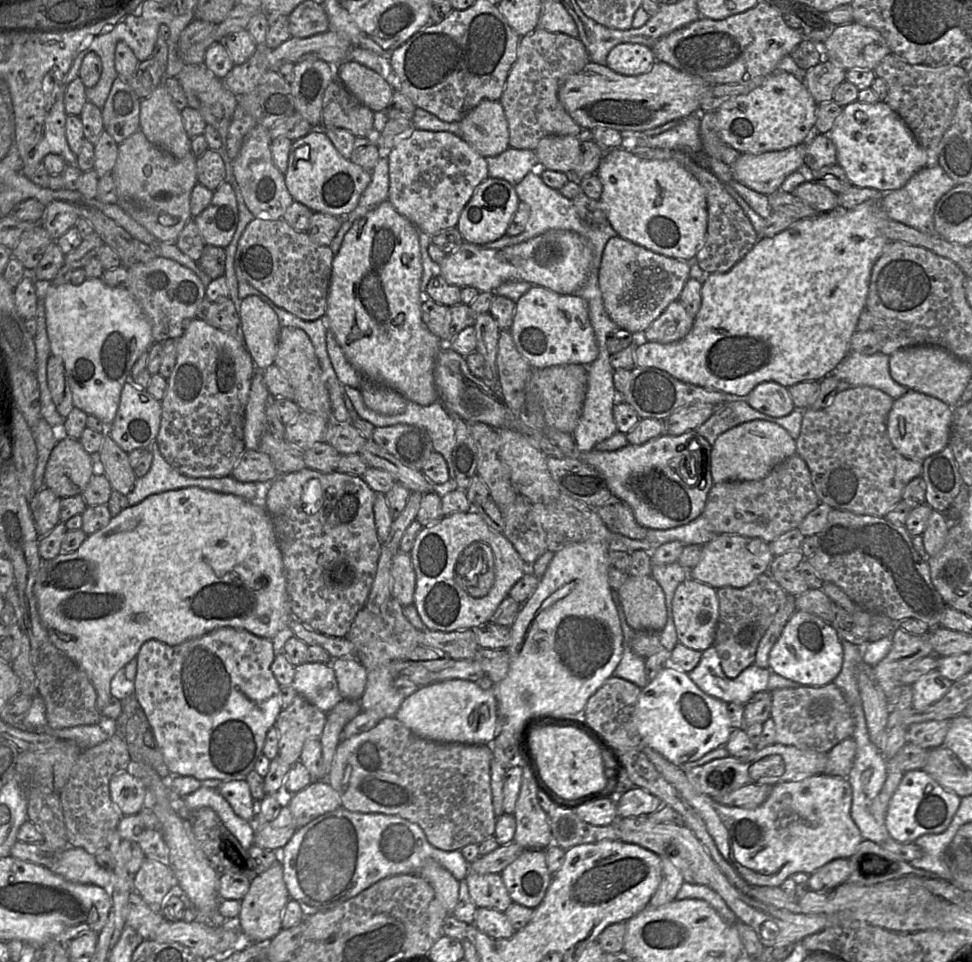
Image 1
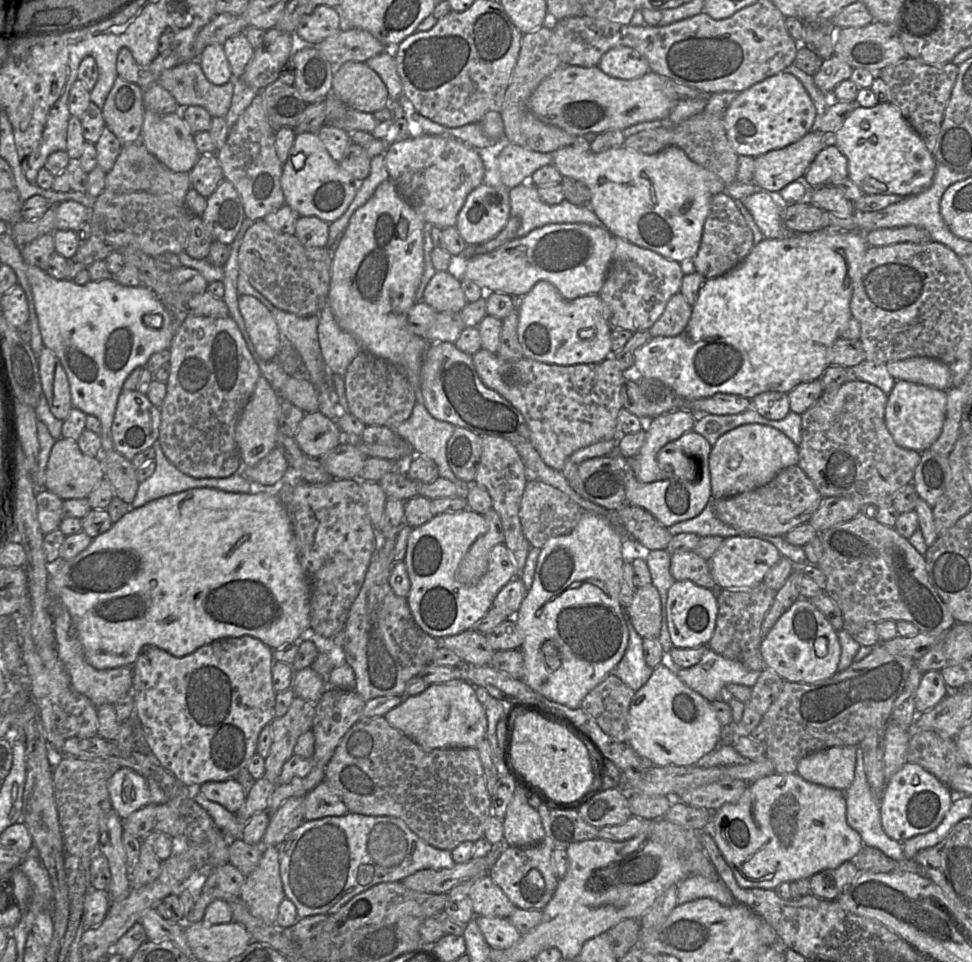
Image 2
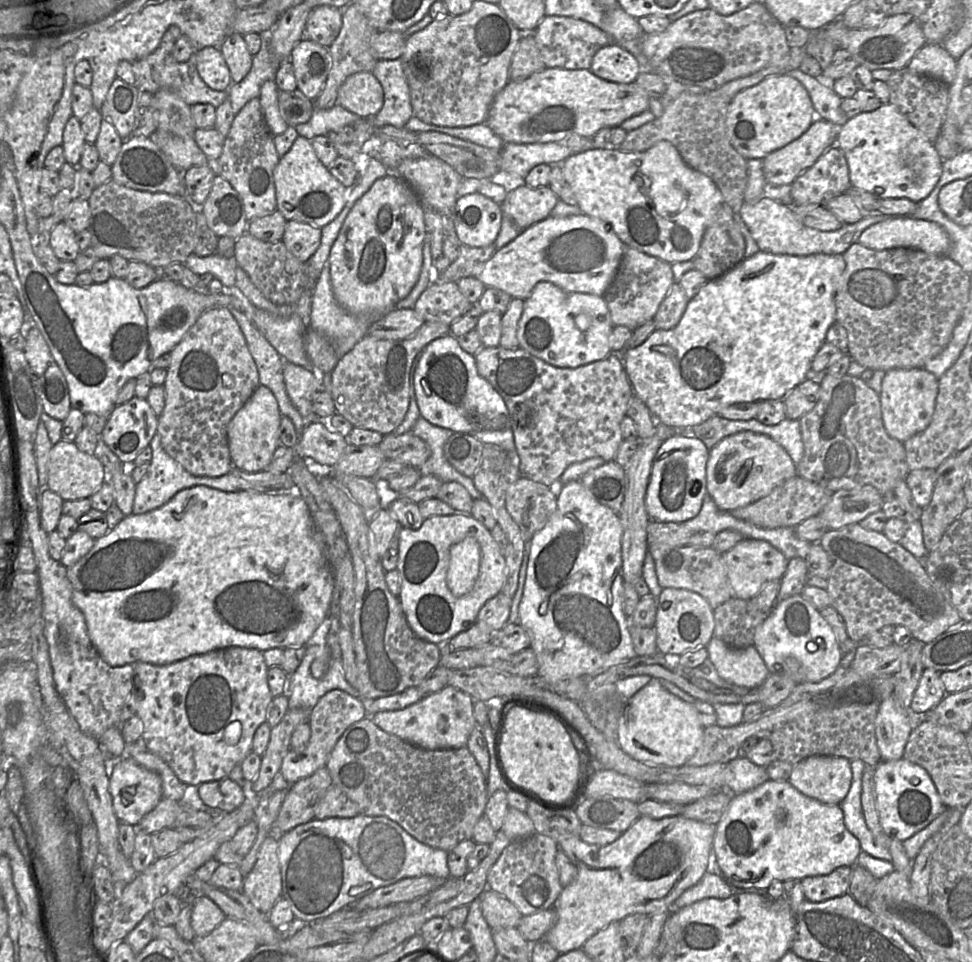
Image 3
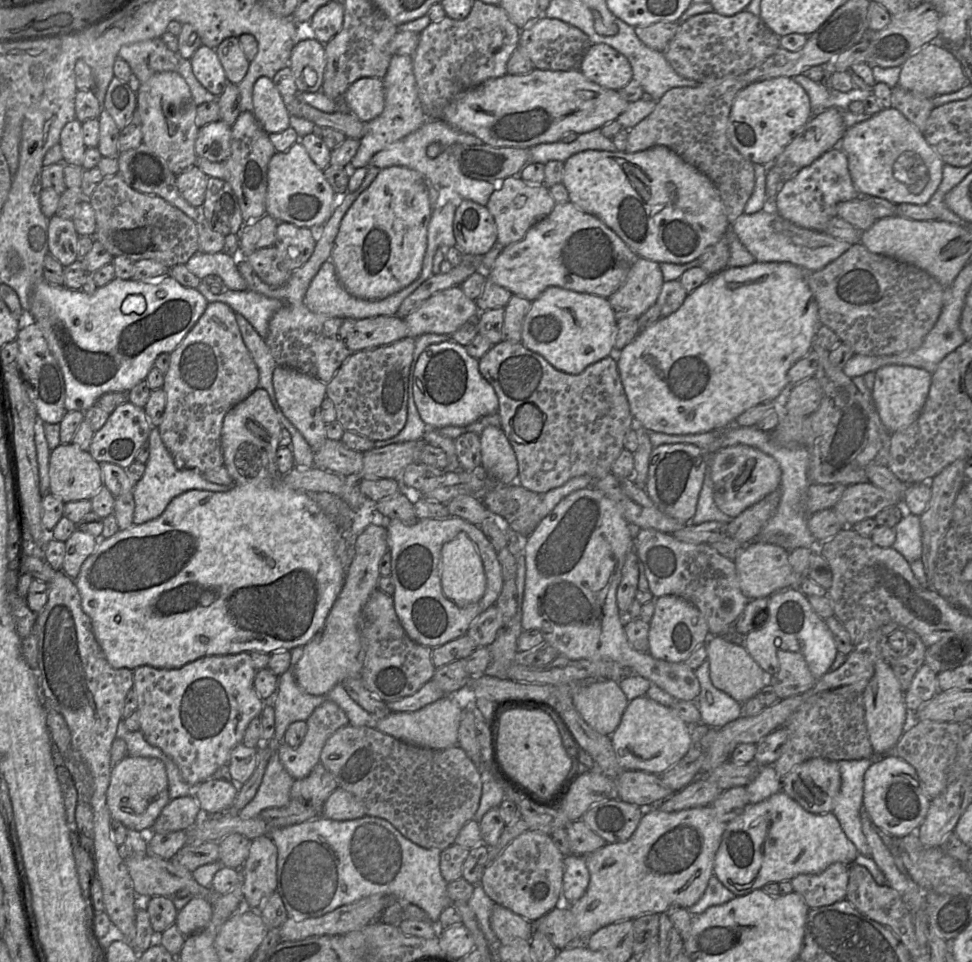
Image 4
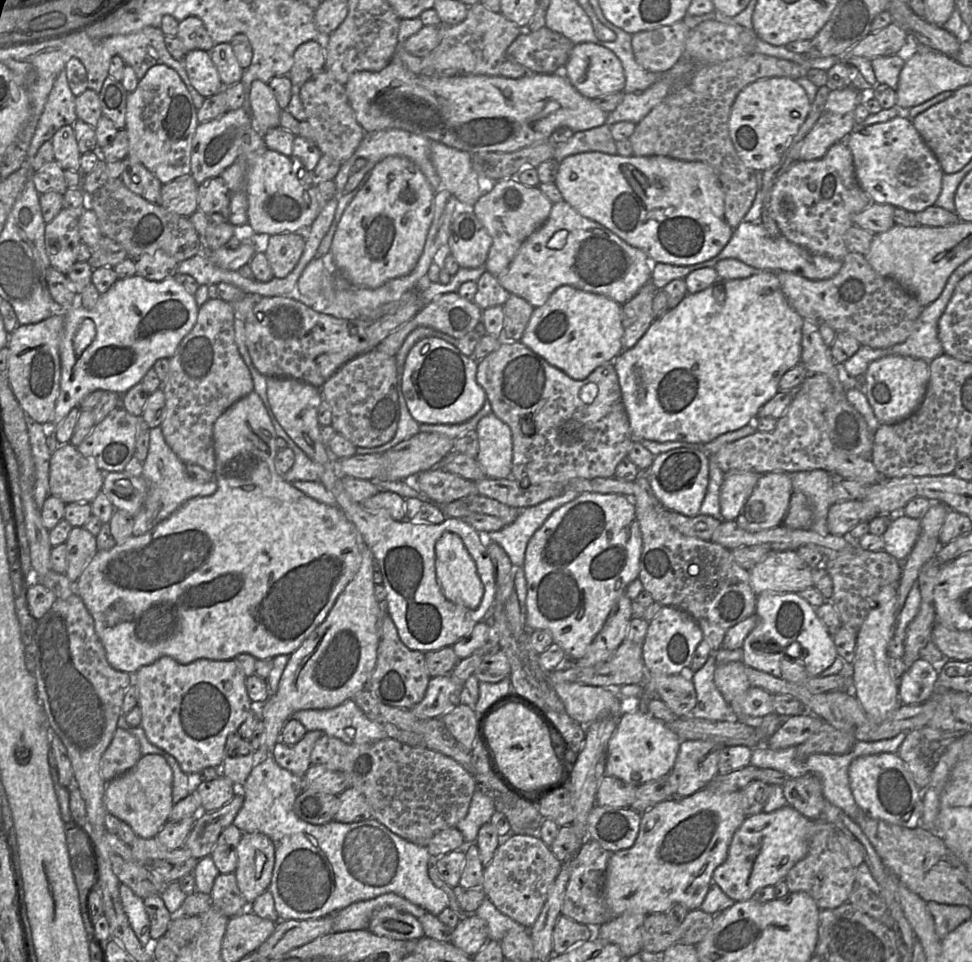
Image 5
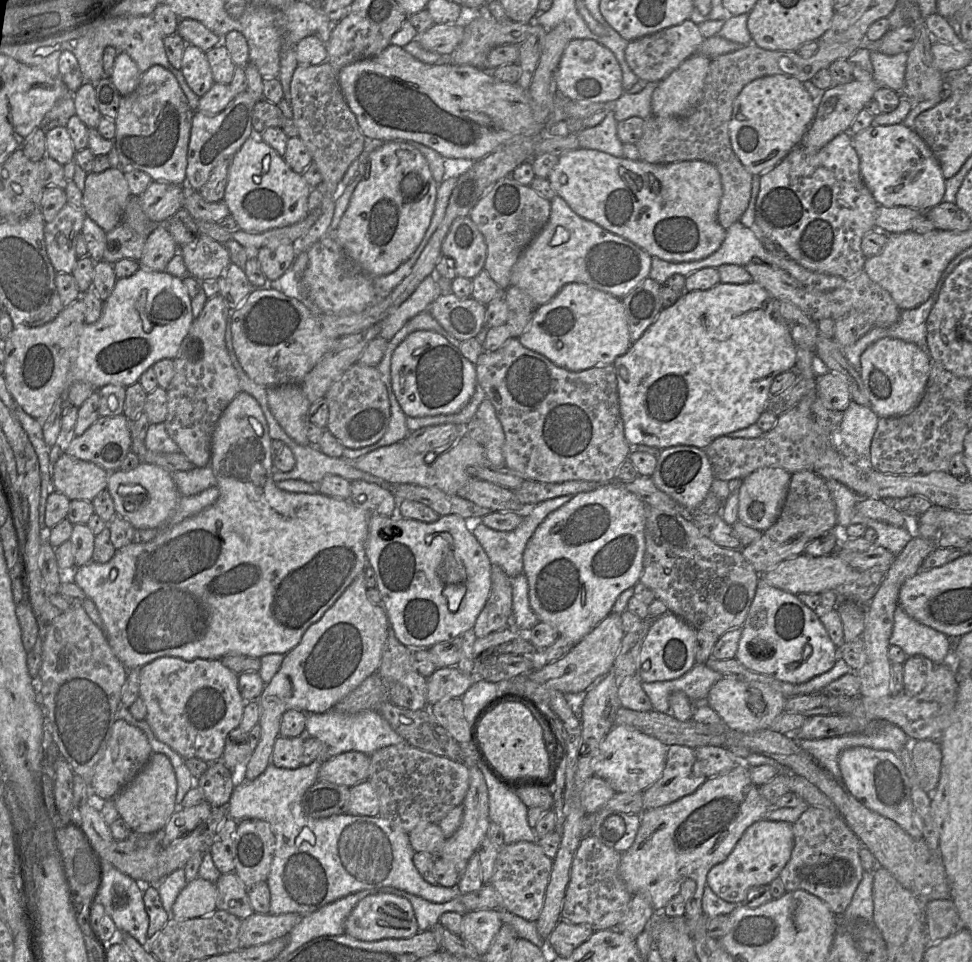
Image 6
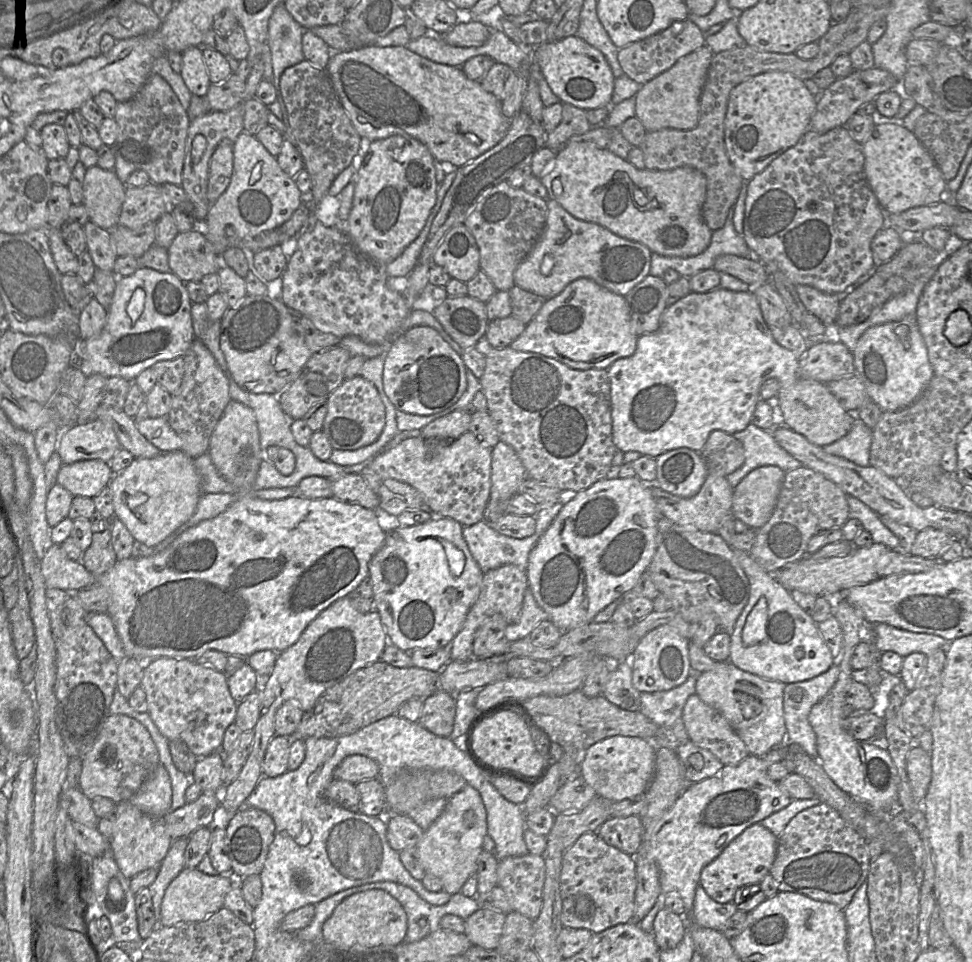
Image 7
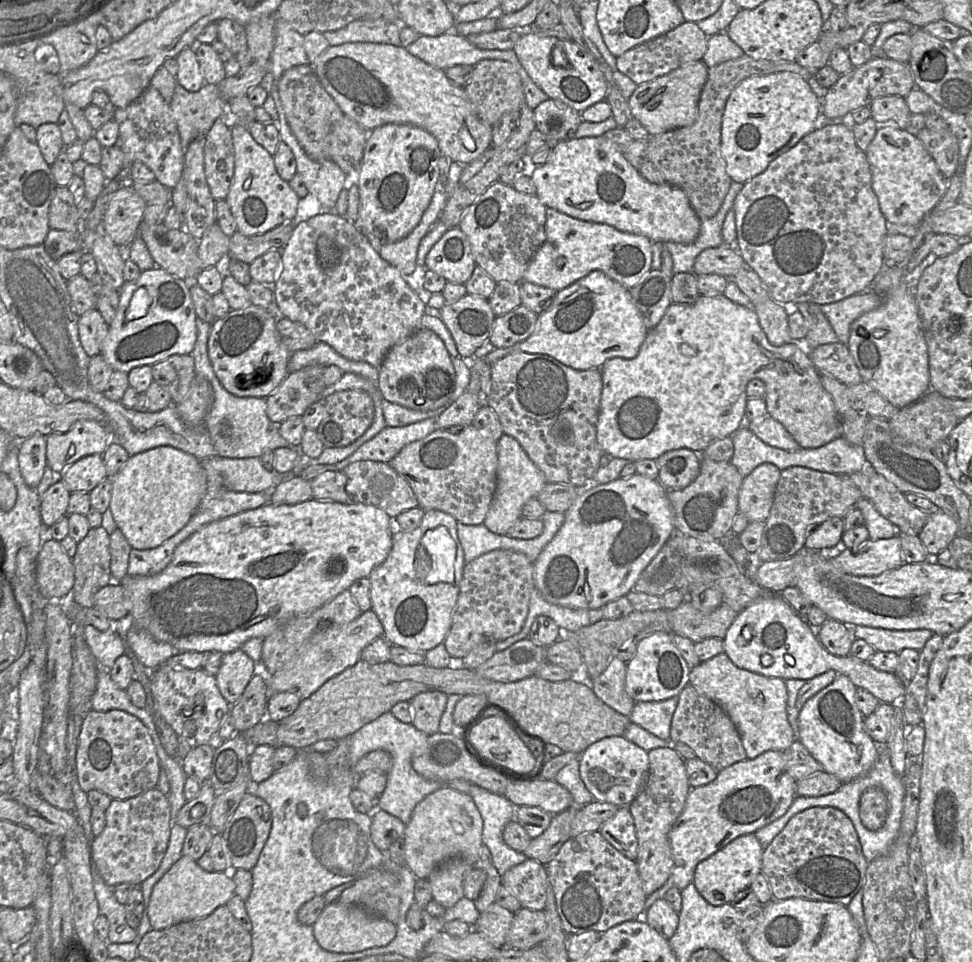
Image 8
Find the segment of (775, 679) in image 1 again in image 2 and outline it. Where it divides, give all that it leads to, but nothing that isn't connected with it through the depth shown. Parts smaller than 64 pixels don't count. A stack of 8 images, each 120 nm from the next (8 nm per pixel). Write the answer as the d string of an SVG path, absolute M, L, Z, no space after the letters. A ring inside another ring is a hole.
M710 648L706 650L701 660L694 666L689 668L679 669L676 673L677 677L690 689L701 695L710 703L714 701L724 701L729 704L732 711L732 723L738 725L743 716L743 712L746 704L737 699L734 699L732 695L725 691L724 686L726 684L739 684L748 687L753 687L761 672L747 669L742 662L737 660L727 659Z

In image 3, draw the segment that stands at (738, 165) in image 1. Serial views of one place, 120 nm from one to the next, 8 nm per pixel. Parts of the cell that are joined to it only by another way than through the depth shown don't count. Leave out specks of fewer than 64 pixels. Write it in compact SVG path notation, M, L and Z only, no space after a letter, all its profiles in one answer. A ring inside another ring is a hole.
M816 119L808 130L786 146L763 159L765 179L773 185L791 185L805 170L834 144L837 145L838 126Z

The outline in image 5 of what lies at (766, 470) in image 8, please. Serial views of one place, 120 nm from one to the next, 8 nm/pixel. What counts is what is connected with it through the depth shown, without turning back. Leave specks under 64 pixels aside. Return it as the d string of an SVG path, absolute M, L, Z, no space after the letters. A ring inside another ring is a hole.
M774 471L761 475L735 519L736 523L748 532L759 532L781 525L792 492L792 479L788 473Z

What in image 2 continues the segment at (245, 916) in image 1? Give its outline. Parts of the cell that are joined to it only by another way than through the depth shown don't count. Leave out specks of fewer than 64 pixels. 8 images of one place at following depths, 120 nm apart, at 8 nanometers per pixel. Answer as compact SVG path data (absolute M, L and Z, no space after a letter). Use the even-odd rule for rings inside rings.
M263 847L258 866L246 877L241 888L240 899L254 917L272 926L276 925L284 898L278 847Z

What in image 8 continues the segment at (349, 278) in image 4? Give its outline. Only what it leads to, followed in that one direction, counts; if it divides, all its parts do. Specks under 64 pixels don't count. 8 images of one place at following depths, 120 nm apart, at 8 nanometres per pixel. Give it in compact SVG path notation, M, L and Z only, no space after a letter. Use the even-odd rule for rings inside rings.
M391 123L369 131L358 180L360 207L355 224L378 252L382 246L407 237L420 223L440 181L440 157L438 141L422 128Z

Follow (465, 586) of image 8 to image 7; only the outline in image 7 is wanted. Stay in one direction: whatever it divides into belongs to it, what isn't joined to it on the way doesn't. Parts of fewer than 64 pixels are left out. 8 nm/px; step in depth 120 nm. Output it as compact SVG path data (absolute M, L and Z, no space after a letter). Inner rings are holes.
M505 564L484 573L479 597L469 610L465 622L452 640L449 651L453 661L466 661L473 657L473 641L478 628L494 614L501 614L508 624L516 623L522 610L524 593L528 588L526 570L514 564Z

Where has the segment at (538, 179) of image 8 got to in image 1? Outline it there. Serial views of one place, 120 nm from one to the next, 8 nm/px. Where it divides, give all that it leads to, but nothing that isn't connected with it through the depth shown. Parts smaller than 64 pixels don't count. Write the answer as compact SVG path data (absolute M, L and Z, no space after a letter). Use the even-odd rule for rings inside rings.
M547 135L540 139L534 152L547 170L572 175L582 162L583 153L578 136ZM624 147L608 150L595 174L599 177L603 185L600 202L602 205L604 205L604 210L606 212L608 222L617 232L617 236L667 257L688 262L692 262L695 259L696 254L701 250L706 240L708 223L707 203L704 188L685 167L683 167L675 160L642 159L629 152L626 147Z

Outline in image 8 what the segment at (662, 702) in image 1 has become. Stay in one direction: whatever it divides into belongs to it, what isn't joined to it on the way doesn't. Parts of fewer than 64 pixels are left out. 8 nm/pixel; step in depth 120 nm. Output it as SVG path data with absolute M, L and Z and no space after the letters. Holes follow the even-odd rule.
M623 736L601 739L579 755L579 774L594 800L618 807L628 806L644 785L648 772L648 751Z

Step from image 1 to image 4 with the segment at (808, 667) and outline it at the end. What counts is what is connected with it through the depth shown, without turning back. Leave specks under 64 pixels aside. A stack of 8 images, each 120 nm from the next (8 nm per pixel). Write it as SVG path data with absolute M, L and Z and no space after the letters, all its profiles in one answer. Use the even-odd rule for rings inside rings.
M799 588L777 591L768 598L768 619L763 627L745 636L745 648L753 660L769 675L777 674L778 651L801 653L811 673L820 679L833 664L838 650L825 620L813 610Z

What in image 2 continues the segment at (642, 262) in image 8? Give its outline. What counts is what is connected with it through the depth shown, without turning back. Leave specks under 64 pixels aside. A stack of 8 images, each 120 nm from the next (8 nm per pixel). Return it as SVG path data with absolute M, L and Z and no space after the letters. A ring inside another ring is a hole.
M585 223L547 224L532 230L524 237L515 238L492 252L466 257L453 257L458 265L460 278L475 282L486 292L502 292L513 298L522 298L539 281L552 284L565 300L598 294L604 284L615 249L615 236L608 229Z

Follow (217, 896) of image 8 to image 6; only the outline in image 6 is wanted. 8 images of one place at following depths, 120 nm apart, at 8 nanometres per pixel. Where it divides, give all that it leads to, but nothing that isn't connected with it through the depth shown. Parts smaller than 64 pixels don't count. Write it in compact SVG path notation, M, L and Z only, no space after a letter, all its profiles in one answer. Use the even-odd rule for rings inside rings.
M196 877L178 894L172 907L171 917L191 919L209 915L217 909L216 901L216 884Z

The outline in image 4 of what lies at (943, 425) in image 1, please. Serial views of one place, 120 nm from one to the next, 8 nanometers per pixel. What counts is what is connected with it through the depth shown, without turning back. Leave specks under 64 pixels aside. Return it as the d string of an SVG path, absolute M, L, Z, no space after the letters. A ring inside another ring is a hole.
M886 365L875 371L872 402L890 433L905 429L917 420L928 397L931 375L922 368L904 365Z

